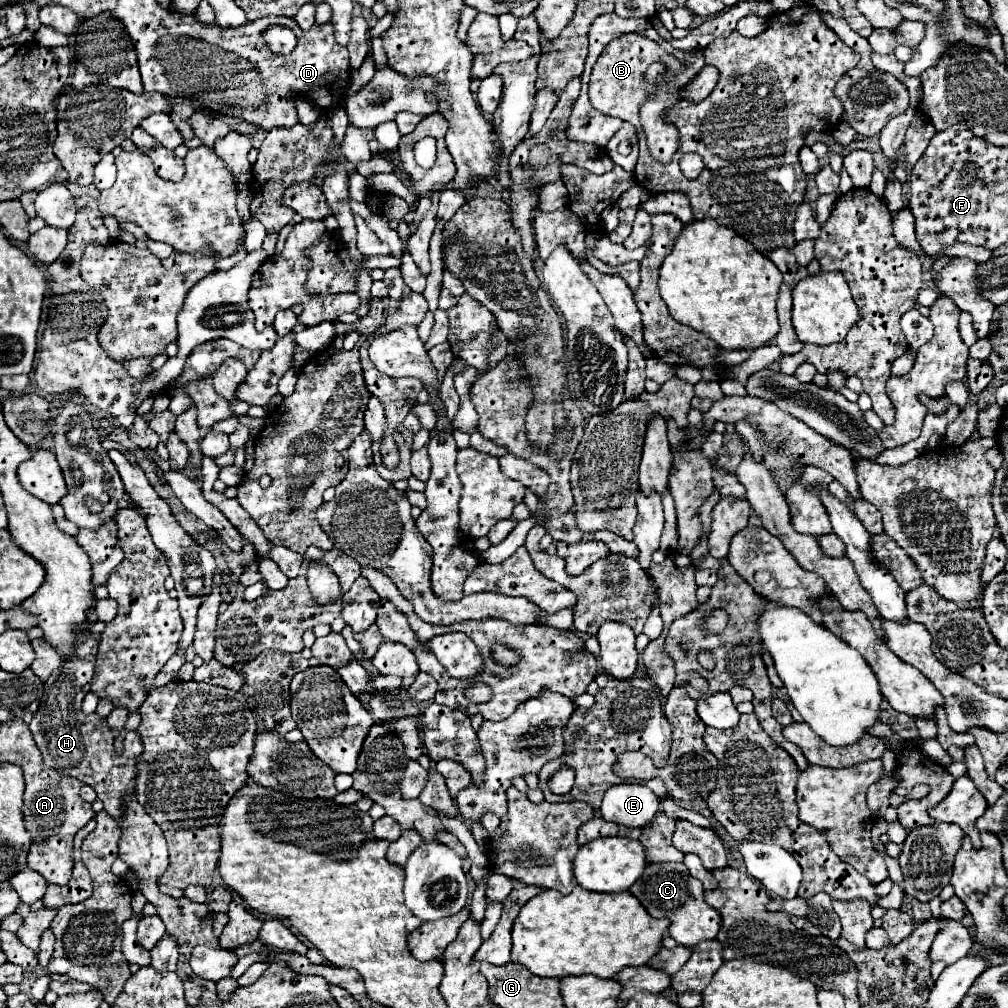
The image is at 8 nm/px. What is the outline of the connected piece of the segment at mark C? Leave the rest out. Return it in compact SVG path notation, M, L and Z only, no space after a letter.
M648 864L640 880L632 884L630 894L642 902L650 916L668 918L668 932L682 946L694 948L700 940L712 940L720 930L720 914L704 902L702 882L692 878L684 864Z

